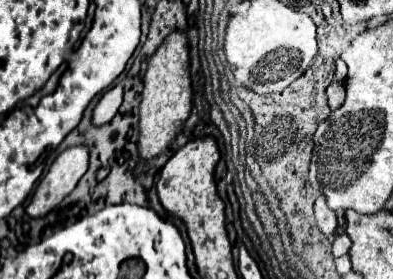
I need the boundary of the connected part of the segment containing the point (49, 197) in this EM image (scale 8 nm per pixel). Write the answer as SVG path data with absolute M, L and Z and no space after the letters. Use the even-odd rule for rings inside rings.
M71 146L65 152L61 152L55 162L51 164L49 172L37 184L31 202L27 206L27 214L33 218L41 218L47 212L51 212L65 196L73 192L81 176L89 168L89 148L77 148Z

